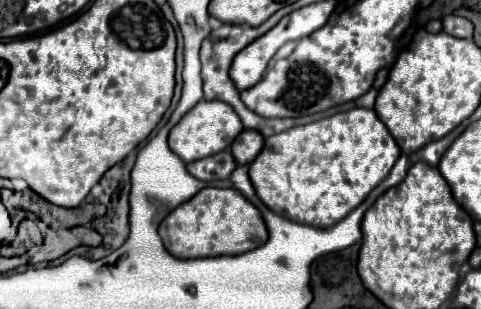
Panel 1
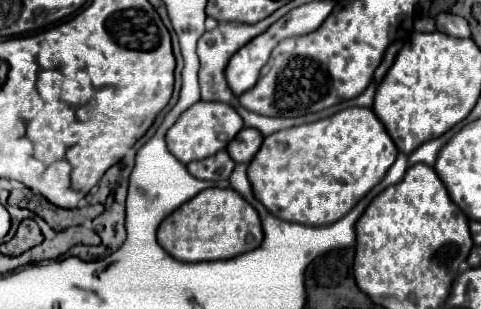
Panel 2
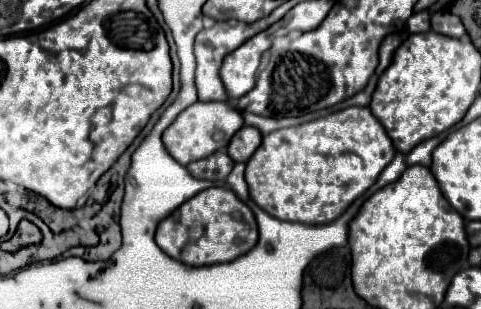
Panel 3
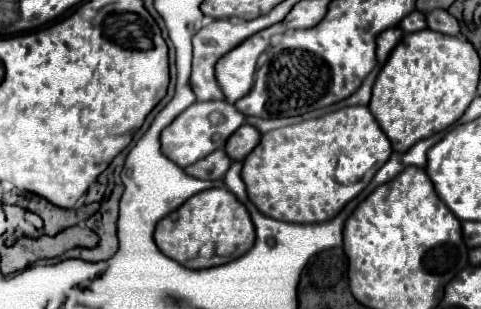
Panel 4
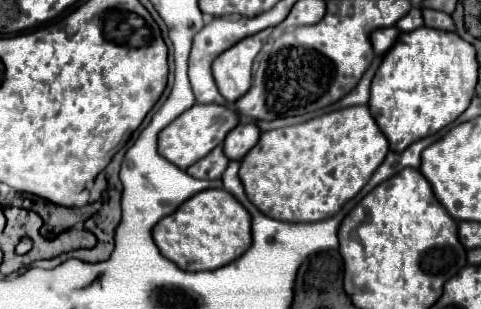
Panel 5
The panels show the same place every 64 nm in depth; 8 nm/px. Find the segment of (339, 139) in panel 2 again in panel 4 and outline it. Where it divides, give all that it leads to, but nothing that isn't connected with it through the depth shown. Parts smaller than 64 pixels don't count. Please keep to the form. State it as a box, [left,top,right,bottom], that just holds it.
[242,106,390,222]

